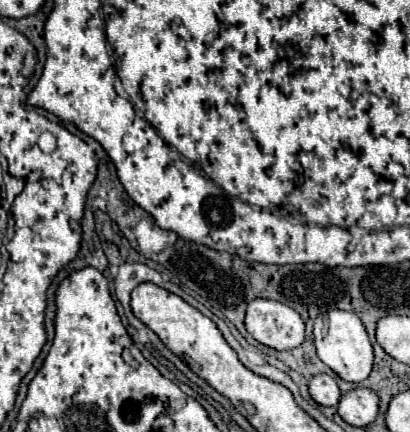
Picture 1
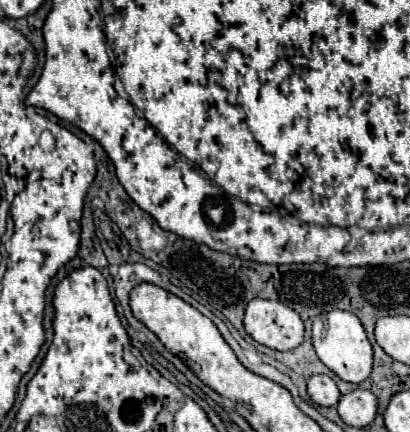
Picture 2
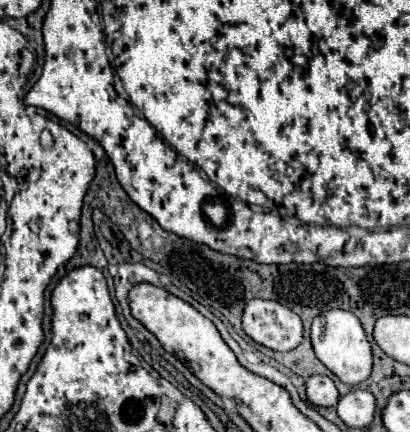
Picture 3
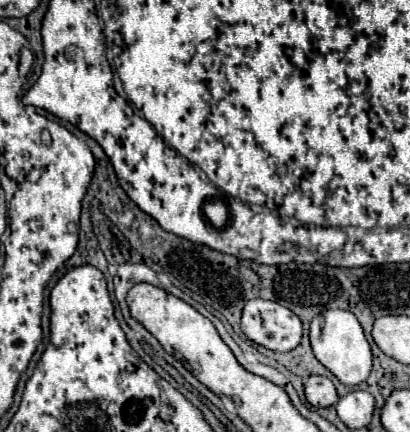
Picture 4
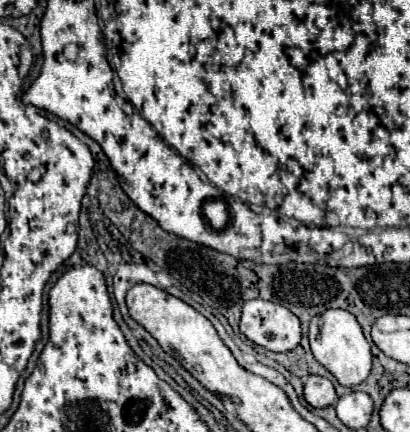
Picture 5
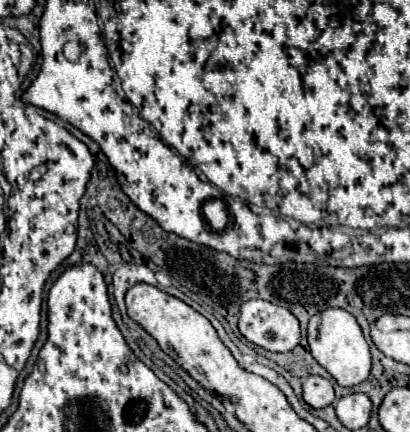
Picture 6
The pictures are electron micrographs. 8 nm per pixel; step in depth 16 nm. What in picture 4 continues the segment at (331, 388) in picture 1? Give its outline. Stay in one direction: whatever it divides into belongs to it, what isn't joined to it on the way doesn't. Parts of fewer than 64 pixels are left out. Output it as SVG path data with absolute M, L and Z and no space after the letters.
M310 376L306 382L306 398L312 406L334 406L338 402L338 392L336 386L332 384L330 378L326 376Z

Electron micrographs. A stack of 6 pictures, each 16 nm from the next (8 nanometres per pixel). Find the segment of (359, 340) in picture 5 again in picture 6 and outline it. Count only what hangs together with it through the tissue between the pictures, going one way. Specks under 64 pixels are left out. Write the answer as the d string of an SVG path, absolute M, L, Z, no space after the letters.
M328 308L312 316L308 324L308 342L310 342L312 356L336 378L340 386L356 386L368 378L372 366L370 348L362 334L360 324L350 312L340 308Z

